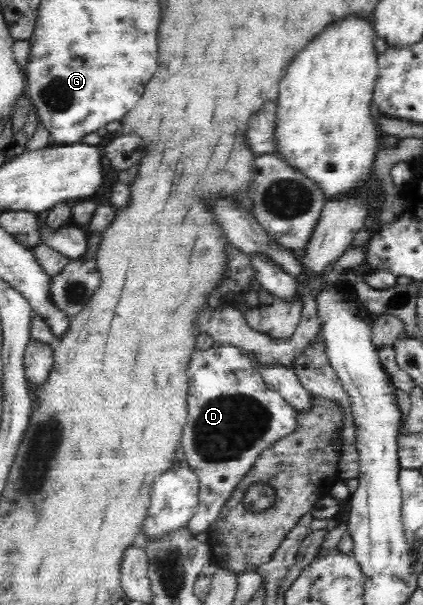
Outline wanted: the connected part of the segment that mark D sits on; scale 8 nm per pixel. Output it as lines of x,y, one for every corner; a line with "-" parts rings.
214,344
207,350
196,349
191,354
186,373
189,383
187,421
183,426
181,447
186,454
184,464
197,474
199,481
197,512
188,522
189,532
196,538
200,533
208,533
232,492
253,468
259,454
296,430
297,412
264,382
257,363
251,356
232,345

